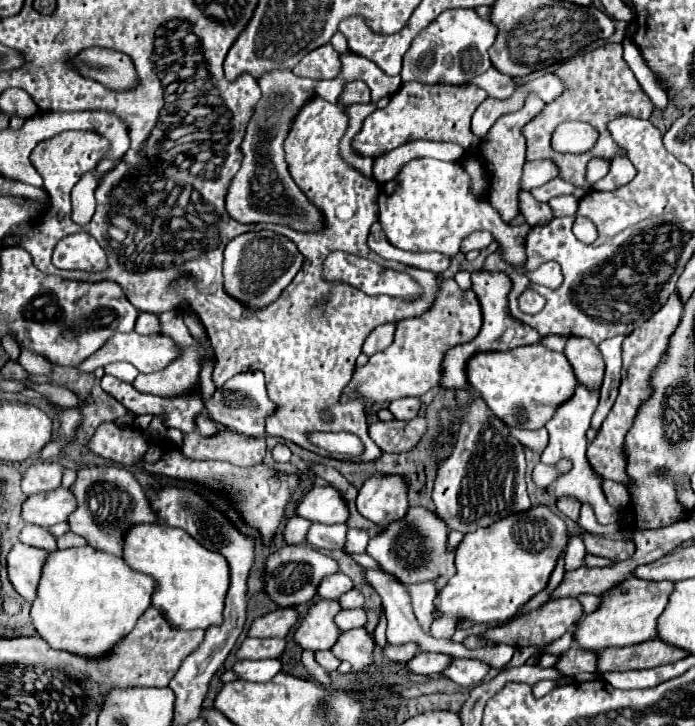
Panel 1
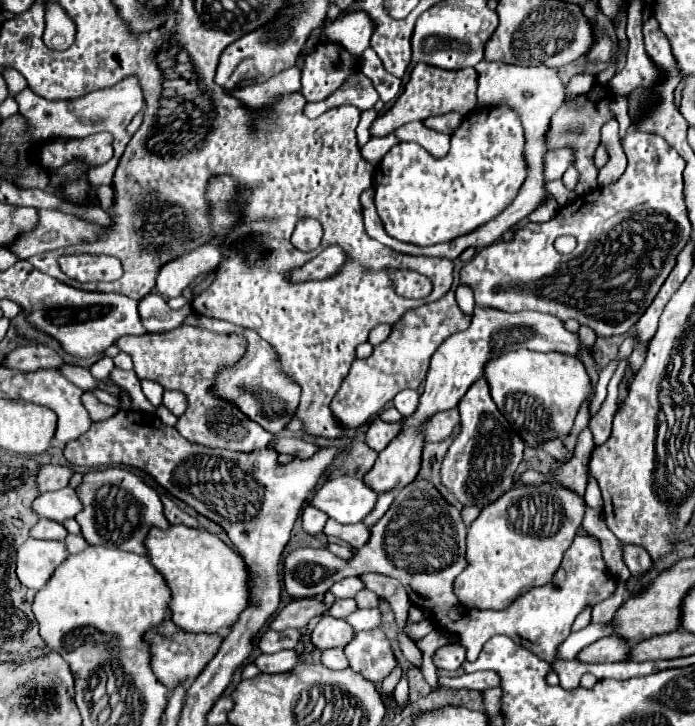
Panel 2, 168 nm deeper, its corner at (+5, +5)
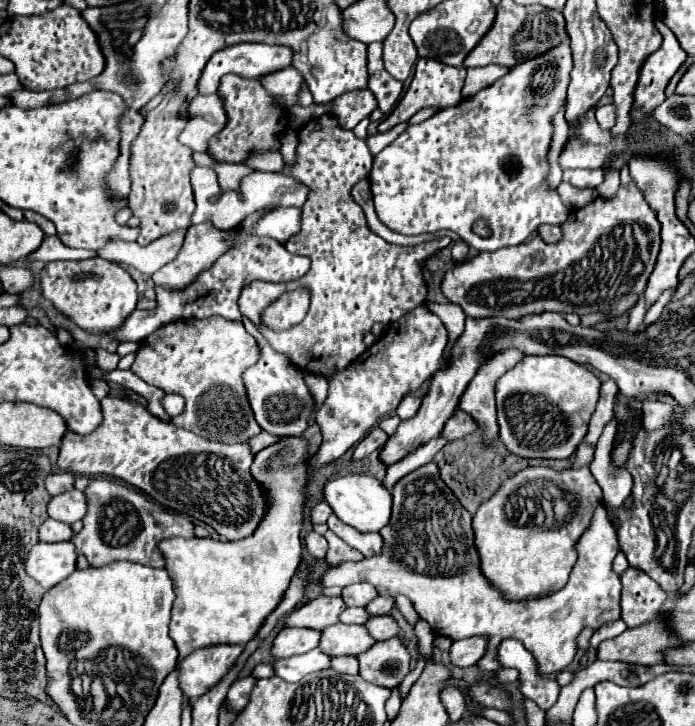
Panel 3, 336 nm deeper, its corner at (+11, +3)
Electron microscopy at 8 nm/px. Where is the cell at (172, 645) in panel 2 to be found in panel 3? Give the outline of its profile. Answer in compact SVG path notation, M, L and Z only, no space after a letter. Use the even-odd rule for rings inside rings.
M208 645L180 659L176 671L182 693L190 699L204 695L228 673L242 649L244 645Z

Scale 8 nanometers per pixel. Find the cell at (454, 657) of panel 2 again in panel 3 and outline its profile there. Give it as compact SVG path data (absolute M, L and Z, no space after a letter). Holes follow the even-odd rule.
M484 637L454 641L450 647L450 663L456 667L470 667L484 655L484 649L486 649Z

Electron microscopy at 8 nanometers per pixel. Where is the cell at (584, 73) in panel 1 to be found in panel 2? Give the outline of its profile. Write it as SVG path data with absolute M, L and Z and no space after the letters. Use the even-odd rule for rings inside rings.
M594 85L590 93L586 95L580 95L578 97L578 103L576 107L566 107L562 105L556 115L552 117L552 123L550 123L550 131L548 131L548 147L550 149L558 149L558 147L564 147L564 145L570 145L574 149L574 155L576 155L576 163L574 167L580 171L580 181L576 185L576 193L590 193L598 187L596 183L596 177L598 177L598 169L594 167L594 151L596 147L600 145L600 127L612 119L612 113L608 109L610 105L610 93L606 93L606 89L602 85Z

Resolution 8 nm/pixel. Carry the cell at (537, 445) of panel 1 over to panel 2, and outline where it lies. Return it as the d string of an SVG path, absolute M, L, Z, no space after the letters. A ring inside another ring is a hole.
M552 439L552 441L546 441L542 445L538 445L538 449L542 451L548 451L550 455L554 455L556 459L560 459L562 463L568 463L570 457L574 457L574 451L568 451L562 443L562 439Z

